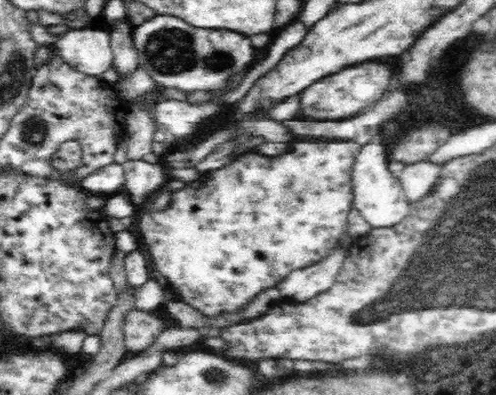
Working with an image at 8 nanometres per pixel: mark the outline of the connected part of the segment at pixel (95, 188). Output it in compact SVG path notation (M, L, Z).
M112 162L103 168L98 168L95 173L88 175L82 179L81 187L92 191L92 193L100 193L102 195L112 195L119 193L126 186L126 177L124 166L118 162Z

